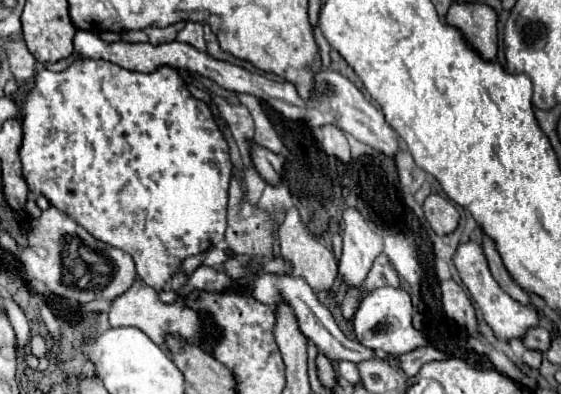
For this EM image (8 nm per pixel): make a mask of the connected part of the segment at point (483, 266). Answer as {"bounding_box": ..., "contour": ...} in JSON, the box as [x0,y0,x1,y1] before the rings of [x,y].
{"bounding_box":[454,241,540,339],"contour":[[[474,241],[460,243],[458,249],[456,249],[456,255],[454,255],[454,265],[456,265],[458,273],[460,273],[462,283],[468,287],[474,303],[480,307],[480,311],[484,315],[484,321],[494,329],[496,337],[500,337],[500,339],[512,339],[512,337],[520,339],[526,333],[526,329],[540,323],[540,317],[532,307],[520,305],[518,301],[514,301],[508,293],[504,293],[500,289],[500,285],[494,281],[494,277],[488,271],[486,257],[484,257],[482,247],[478,243],[474,243]]]}

